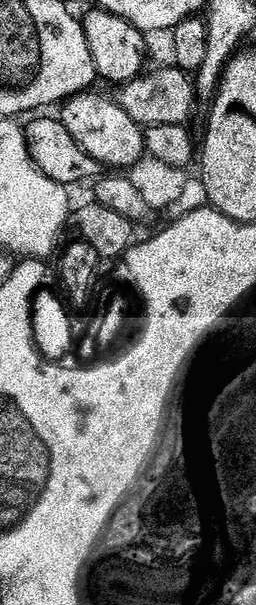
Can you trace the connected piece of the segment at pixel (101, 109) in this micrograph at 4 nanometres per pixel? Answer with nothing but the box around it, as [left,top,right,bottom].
[60,92,146,171]

